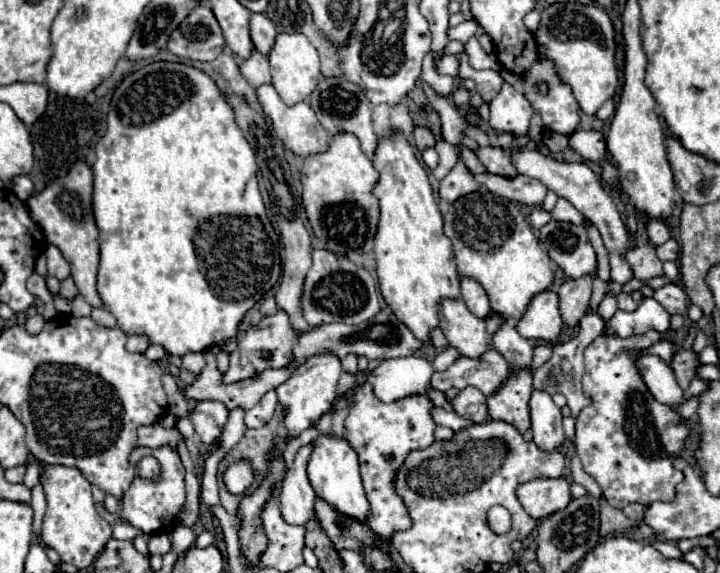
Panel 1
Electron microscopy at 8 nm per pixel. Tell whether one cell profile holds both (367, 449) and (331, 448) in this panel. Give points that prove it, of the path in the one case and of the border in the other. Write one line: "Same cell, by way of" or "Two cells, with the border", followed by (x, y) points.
Two cells, with the border (343, 438), (350, 444), (350, 447), (354, 449), (359, 459), (359, 470), (362, 485), (364, 486), (364, 491), (371, 509), (371, 519), (368, 525)

